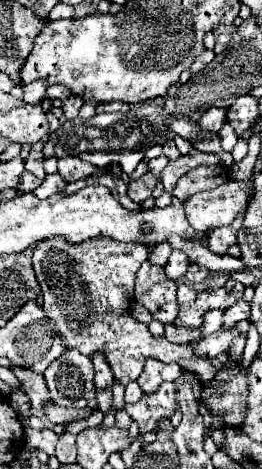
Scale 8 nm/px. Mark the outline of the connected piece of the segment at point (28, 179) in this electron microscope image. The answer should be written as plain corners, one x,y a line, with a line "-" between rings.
24,171
24,173
20,175
20,185
18,185
18,191
20,191
20,193
24,193
24,191
34,191
40,183
42,183
42,181
40,181
40,179
36,179
30,171

